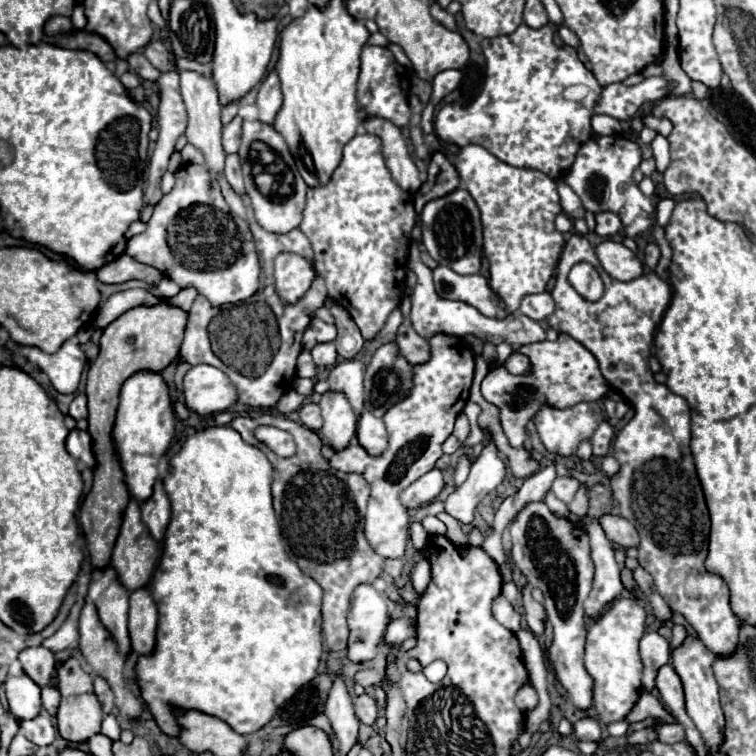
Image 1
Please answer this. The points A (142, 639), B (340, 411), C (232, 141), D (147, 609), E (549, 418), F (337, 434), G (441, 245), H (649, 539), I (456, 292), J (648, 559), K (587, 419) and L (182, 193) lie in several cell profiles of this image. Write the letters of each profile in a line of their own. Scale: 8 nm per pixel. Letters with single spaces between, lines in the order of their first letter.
A D
B F
C
E K
G
H J
I
L

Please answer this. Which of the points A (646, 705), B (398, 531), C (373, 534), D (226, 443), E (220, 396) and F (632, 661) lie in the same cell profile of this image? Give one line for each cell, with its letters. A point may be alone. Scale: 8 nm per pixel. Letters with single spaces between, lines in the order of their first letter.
A
B C
D
E
F

